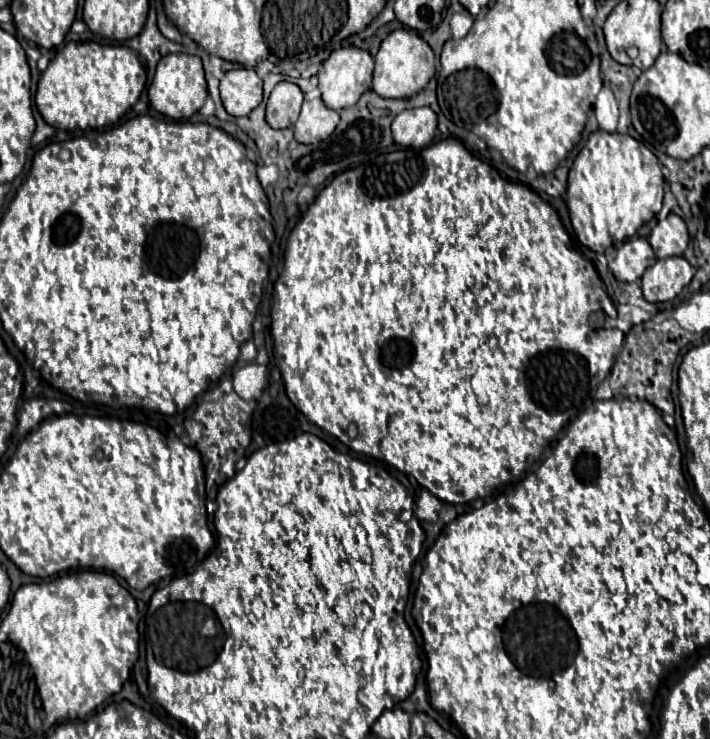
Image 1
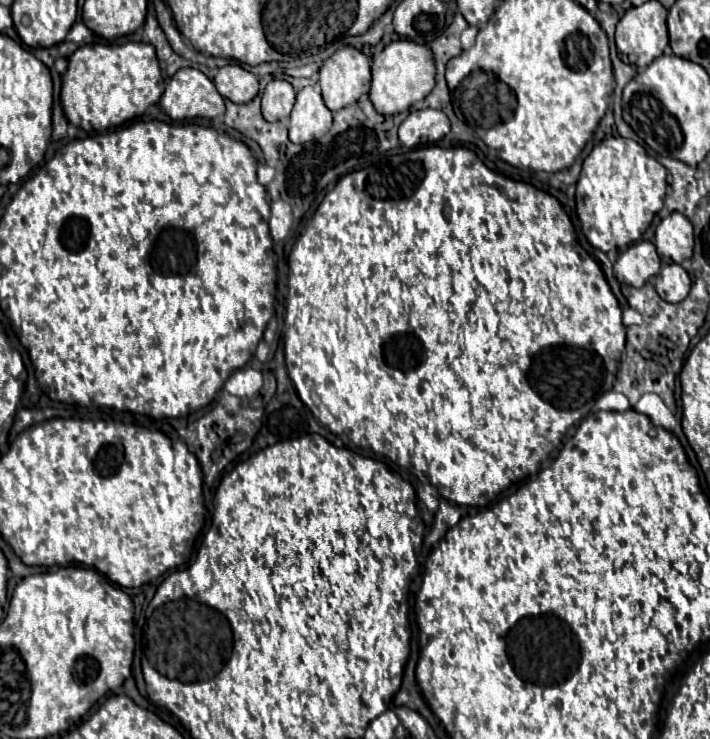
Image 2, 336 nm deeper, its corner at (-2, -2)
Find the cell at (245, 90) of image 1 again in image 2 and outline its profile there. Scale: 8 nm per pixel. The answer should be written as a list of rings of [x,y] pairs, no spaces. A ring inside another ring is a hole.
[[[240,65],[220,67],[214,77],[214,85],[220,95],[232,103],[248,103],[258,95],[258,79]]]

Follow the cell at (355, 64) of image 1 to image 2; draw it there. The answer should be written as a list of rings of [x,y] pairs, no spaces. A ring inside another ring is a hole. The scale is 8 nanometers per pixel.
[[[342,47],[324,61],[318,83],[330,111],[354,105],[370,89],[370,59],[356,47]]]

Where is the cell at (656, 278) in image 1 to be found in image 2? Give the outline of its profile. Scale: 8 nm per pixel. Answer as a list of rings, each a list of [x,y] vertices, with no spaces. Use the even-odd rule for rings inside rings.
[[[668,263],[654,279],[654,287],[658,295],[668,303],[680,303],[690,293],[690,275],[682,265]]]

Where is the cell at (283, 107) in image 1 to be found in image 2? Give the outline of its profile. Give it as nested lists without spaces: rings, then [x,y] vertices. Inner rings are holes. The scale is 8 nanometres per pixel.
[[[272,79],[262,93],[262,115],[266,121],[280,121],[290,115],[296,91],[288,81]]]

